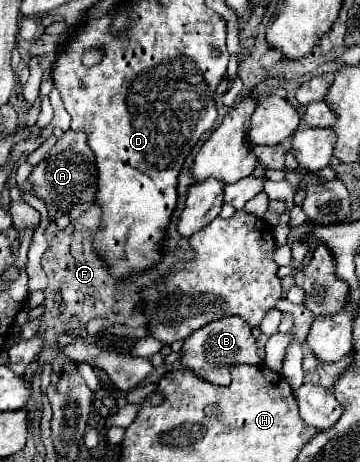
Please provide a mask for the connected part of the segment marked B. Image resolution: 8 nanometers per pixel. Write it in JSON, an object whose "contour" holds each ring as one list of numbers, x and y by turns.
{"contour":[[223,317,219,321,205,325,203,329,185,339,181,363,199,375,203,373,201,377,215,385,229,385,231,375,215,375,215,371,219,367,229,367,233,363,259,363,257,341,251,335,251,327,245,321,241,321,241,317]]}

